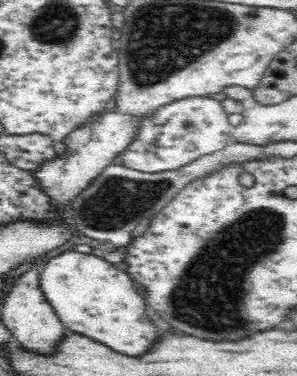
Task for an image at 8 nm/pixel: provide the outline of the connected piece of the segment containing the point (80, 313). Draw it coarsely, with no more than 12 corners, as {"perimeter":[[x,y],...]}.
{"perimeter":[[75,250],[38,288],[62,325],[122,353],[156,337],[124,270]]}

